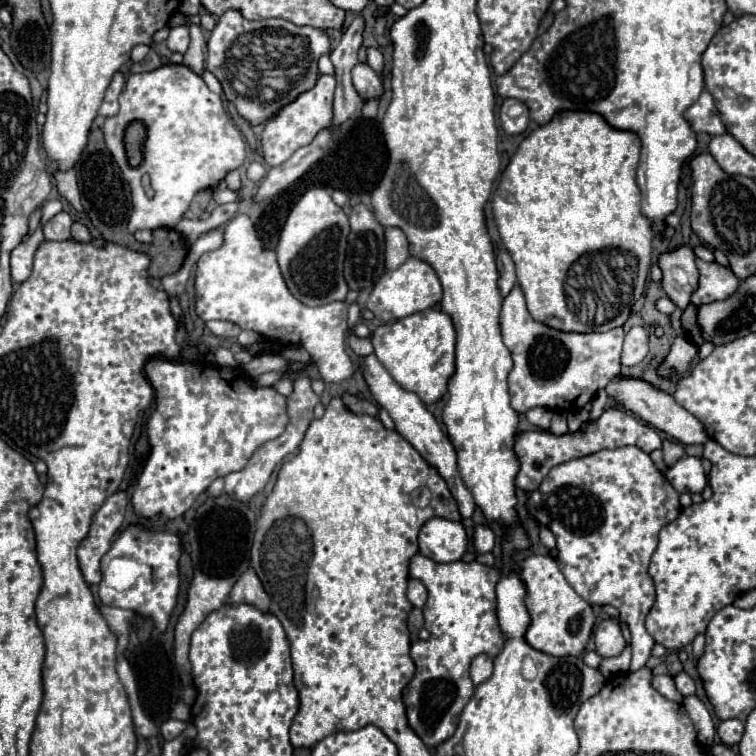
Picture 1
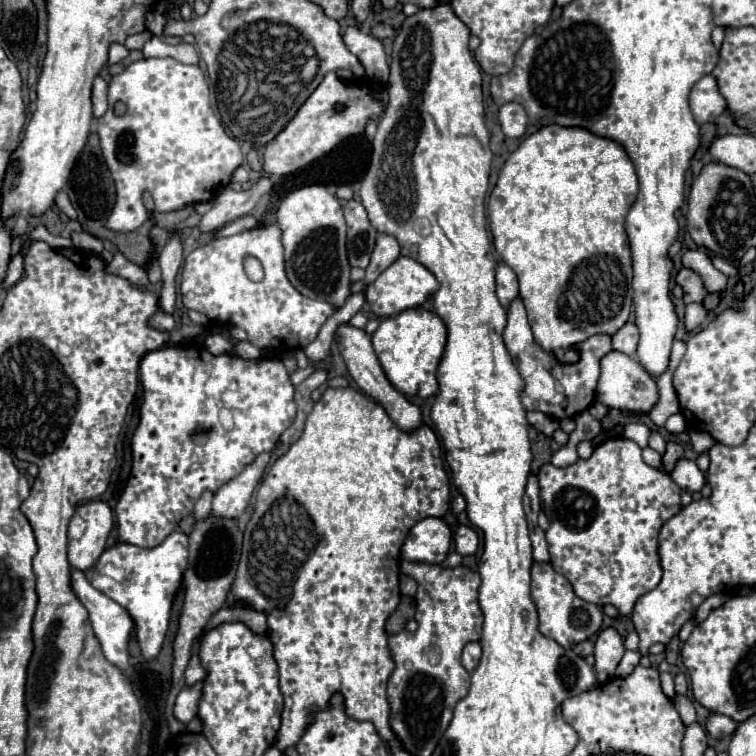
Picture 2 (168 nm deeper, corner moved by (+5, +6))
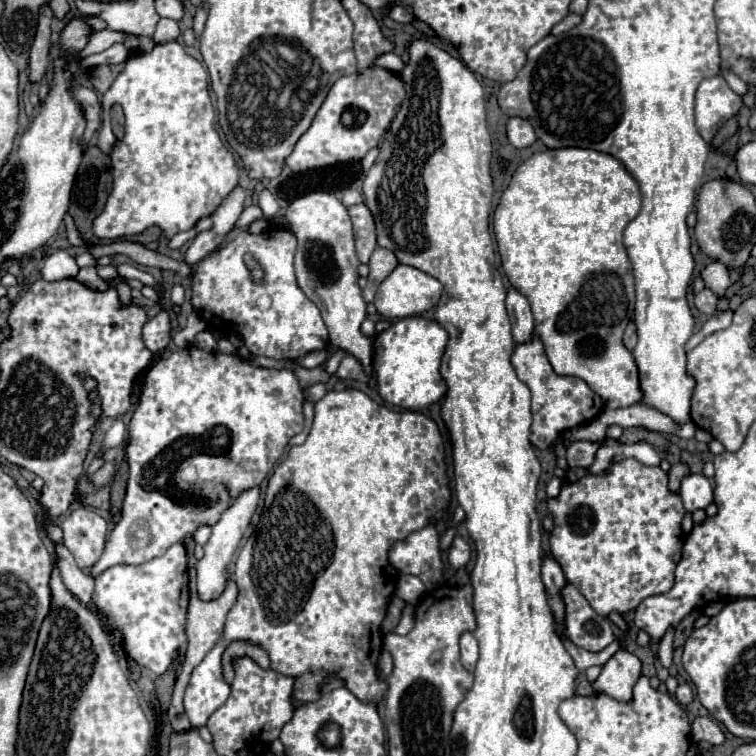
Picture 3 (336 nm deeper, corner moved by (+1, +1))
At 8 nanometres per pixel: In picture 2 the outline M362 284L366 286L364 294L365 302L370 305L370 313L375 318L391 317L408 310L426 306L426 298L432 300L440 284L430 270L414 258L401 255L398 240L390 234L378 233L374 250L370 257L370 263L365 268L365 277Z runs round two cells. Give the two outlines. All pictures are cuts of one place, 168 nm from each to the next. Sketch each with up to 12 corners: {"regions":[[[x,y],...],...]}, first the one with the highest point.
{"regions":[[[378,233],[362,284],[373,283],[399,256],[398,240]],[[401,255],[363,294],[375,318],[426,306],[440,284]]]}

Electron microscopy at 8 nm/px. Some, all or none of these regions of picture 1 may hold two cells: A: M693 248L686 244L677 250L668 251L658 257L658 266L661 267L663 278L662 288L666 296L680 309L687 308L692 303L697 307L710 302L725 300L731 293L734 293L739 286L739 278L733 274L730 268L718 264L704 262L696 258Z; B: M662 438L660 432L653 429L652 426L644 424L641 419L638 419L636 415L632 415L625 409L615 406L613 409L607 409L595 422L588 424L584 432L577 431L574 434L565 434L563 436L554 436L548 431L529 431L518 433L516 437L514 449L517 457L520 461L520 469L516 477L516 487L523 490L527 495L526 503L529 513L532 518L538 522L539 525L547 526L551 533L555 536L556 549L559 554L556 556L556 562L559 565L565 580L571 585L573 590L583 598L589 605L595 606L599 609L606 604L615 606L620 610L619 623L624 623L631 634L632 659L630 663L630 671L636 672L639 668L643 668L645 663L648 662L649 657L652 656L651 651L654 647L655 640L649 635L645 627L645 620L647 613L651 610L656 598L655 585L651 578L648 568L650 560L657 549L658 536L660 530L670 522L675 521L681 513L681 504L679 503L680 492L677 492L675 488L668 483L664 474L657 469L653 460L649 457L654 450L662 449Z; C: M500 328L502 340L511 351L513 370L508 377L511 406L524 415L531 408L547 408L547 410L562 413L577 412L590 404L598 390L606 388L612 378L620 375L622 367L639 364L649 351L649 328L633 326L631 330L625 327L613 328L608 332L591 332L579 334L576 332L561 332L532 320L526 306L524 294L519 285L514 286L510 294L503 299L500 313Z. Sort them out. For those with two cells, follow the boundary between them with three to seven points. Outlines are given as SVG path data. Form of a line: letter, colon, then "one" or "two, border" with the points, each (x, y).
A: two, border (696, 258), (695, 265), (699, 275), (696, 289), (691, 296), (692, 302)
B: two, border (648, 454), (637, 445), (599, 449), (558, 463), (544, 476), (537, 489), (526, 493)
C: two, border (626, 330), (619, 355), (619, 361), (622, 366)

